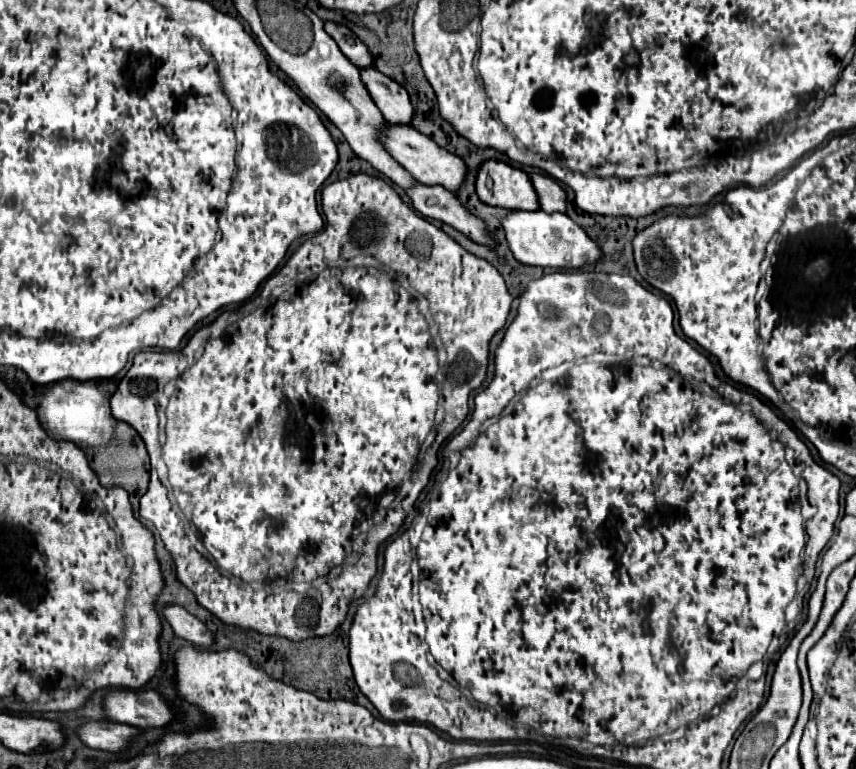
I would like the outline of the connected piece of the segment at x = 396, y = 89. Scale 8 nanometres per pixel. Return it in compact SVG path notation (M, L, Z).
M361 70L363 84L367 86L373 102L381 110L381 114L391 122L391 124L403 124L411 126L415 110L411 106L409 94L403 86L399 86L395 80L387 78L379 70Z

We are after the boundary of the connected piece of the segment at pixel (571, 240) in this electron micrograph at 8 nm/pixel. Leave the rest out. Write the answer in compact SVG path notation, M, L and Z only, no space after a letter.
M515 210L515 212L509 212L501 220L501 224L505 228L507 242L509 242L513 256L523 264L577 270L577 268L595 264L603 258L603 252L597 246L597 242L593 242L585 234L585 230L579 224L575 224L567 214L561 214L561 212L547 214L543 210L537 210L537 212Z

